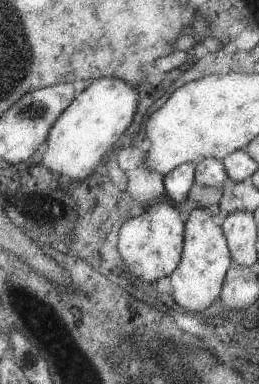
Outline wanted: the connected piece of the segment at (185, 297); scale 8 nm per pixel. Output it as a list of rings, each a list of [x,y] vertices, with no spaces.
[[[205,207],[192,209],[188,219],[183,224],[183,243],[178,266],[168,276],[174,290],[172,292],[173,301],[178,307],[190,313],[201,312],[219,297],[224,276],[231,265],[230,250],[228,250],[221,226],[212,222],[212,215]]]

